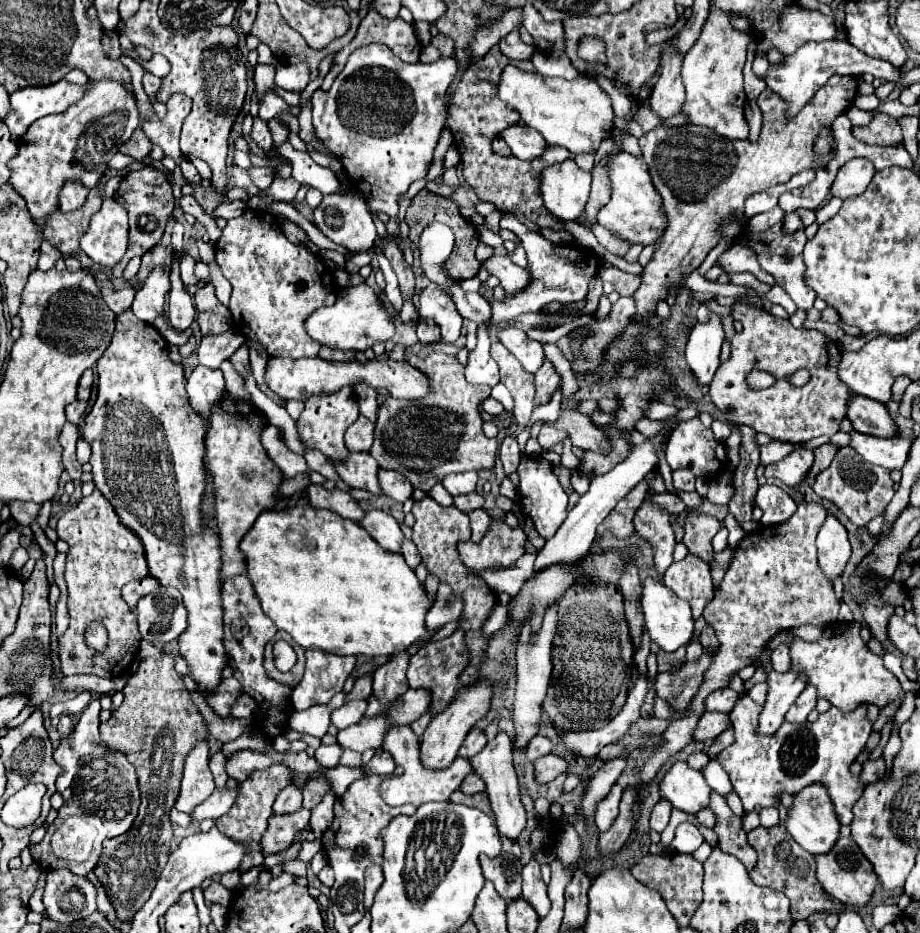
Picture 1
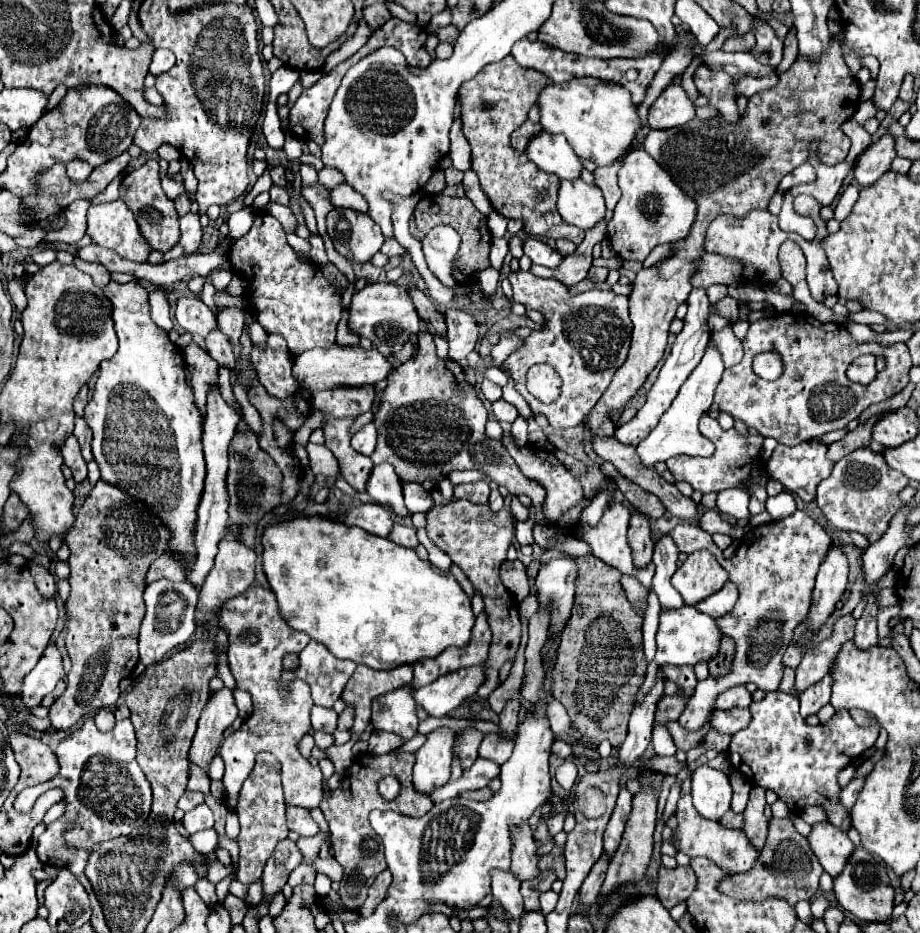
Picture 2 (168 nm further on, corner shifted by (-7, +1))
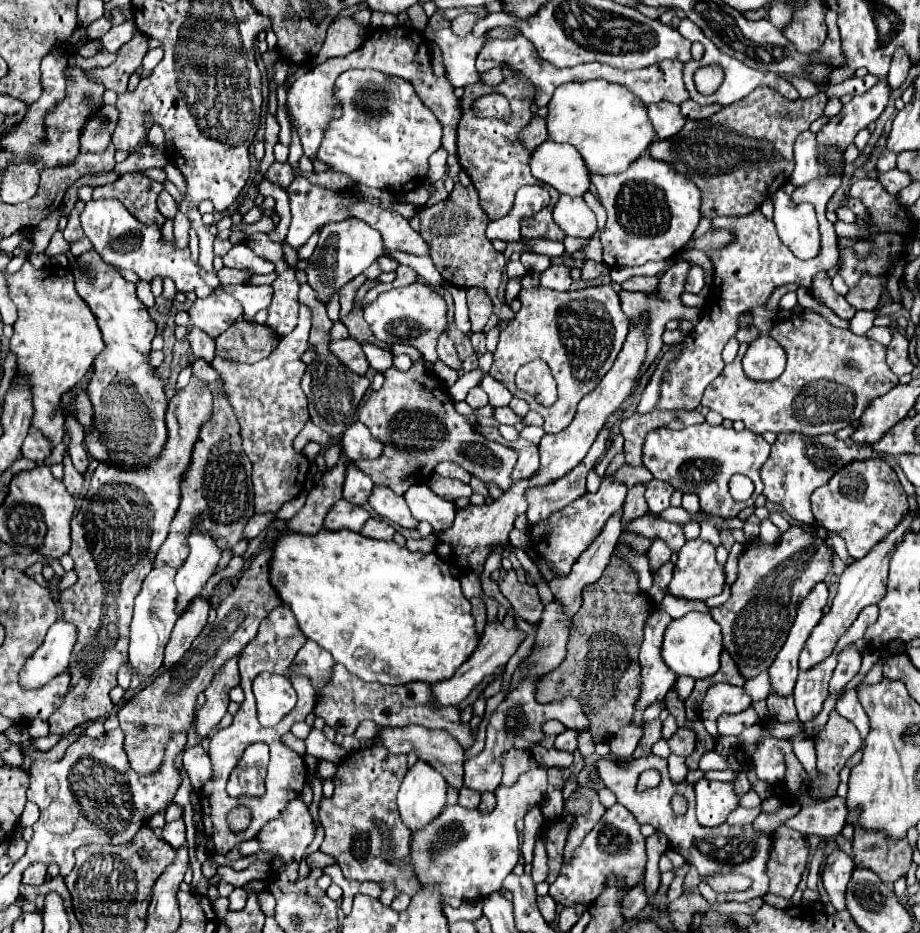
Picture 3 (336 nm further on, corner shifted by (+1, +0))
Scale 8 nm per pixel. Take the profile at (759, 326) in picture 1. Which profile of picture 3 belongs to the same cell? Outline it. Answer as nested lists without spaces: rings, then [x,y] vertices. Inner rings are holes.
[[[794,314],[792,319],[786,322],[776,322],[770,336],[786,350],[788,354],[788,366],[784,374],[770,382],[752,380],[742,370],[742,358],[748,350],[748,344],[740,344],[738,356],[732,364],[724,366],[722,374],[706,386],[706,392],[702,396],[702,406],[708,410],[718,412],[722,418],[730,420],[742,420],[748,430],[762,434],[766,430],[770,432],[802,432],[806,436],[816,434],[828,434],[838,432],[846,426],[858,426],[862,412],[876,400],[878,396],[884,396],[894,386],[898,386],[898,376],[892,374],[892,370],[886,364],[886,348],[866,336],[856,336],[850,330],[836,328],[828,324],[820,314]]]

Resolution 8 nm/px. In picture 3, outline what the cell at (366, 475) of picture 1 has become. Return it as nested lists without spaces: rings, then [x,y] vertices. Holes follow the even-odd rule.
[[[376,486],[374,492],[370,494],[368,504],[378,516],[382,516],[384,520],[388,520],[392,524],[398,524],[408,530],[414,530],[418,526],[418,520],[414,520],[414,516],[410,516],[406,500],[400,498],[398,494],[394,494],[386,486]]]

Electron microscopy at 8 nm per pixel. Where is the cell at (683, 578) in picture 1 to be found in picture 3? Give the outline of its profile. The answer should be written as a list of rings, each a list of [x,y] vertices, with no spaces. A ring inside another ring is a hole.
[[[688,540],[678,552],[668,590],[676,598],[706,600],[724,588],[724,568],[716,562],[716,548],[702,540]]]

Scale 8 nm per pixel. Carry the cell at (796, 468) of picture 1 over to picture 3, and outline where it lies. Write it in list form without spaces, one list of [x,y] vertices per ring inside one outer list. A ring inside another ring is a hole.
[[[780,432],[772,444],[766,464],[760,468],[760,478],[764,482],[766,500],[780,504],[786,514],[790,514],[800,524],[818,526],[810,510],[810,496],[818,486],[828,484],[828,480],[846,464],[856,460],[884,458],[870,444],[854,444],[852,440],[840,440],[834,434],[802,436],[798,432]]]

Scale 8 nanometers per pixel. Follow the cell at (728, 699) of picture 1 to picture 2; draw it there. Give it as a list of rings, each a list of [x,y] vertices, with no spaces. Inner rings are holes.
[[[738,685],[738,687],[732,687],[724,693],[720,693],[718,701],[716,701],[716,707],[718,709],[734,709],[734,707],[748,707],[750,705],[750,693],[744,689],[744,685]]]

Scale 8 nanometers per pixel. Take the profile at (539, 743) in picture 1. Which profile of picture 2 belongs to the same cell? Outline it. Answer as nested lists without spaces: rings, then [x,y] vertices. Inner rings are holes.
[[[554,739],[552,755],[558,757],[558,759],[568,759],[572,755],[572,747],[566,741],[562,741],[562,739]]]

